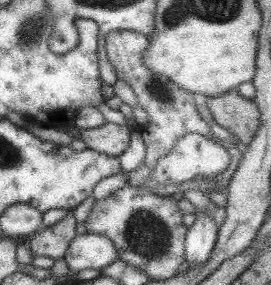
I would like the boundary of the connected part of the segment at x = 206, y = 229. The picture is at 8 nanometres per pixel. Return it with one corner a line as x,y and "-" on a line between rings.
194,209
195,221
187,228
184,239
184,260
190,267
202,265
213,251
217,236
217,227
212,218

